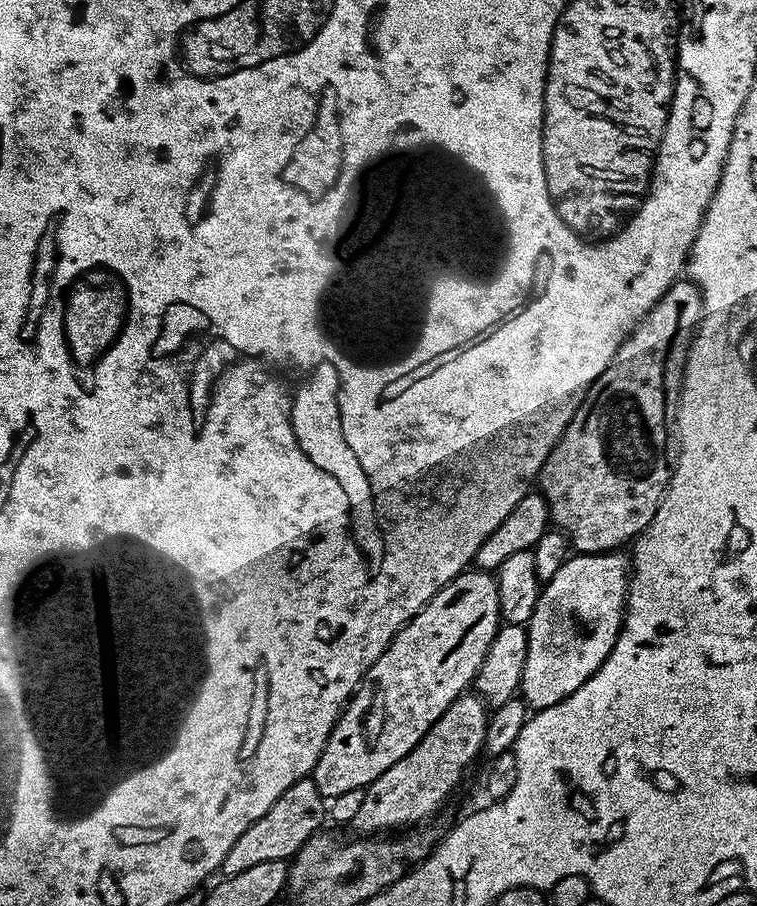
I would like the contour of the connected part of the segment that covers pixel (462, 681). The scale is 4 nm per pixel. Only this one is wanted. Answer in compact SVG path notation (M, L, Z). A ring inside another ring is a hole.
M465 570L455 576L448 585L400 629L399 634L388 643L388 648L370 666L370 670L356 687L356 691L344 706L336 720L326 746L318 758L311 774L311 780L318 786L321 796L335 798L347 791L367 788L394 762L398 762L442 718L442 714L459 696L465 695L464 688L476 679L476 672L488 653L490 642L500 627L500 603L496 589L496 577L488 570Z

